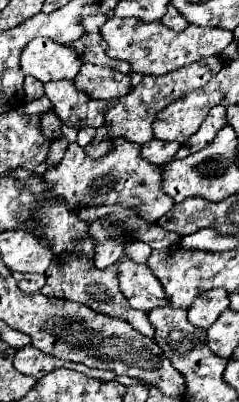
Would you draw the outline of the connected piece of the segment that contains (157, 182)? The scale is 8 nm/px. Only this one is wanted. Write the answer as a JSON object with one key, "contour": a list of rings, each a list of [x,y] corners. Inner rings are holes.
{"contour":[[[113,138],[113,148],[107,152],[107,156],[91,158],[91,156],[85,154],[85,150],[77,142],[73,142],[65,150],[63,160],[59,164],[55,164],[55,166],[49,166],[47,172],[43,174],[43,178],[47,178],[47,184],[55,190],[55,194],[59,194],[61,198],[67,200],[69,208],[77,210],[81,206],[119,202],[121,206],[135,208],[139,212],[139,216],[143,216],[147,222],[157,222],[163,214],[167,214],[171,210],[171,206],[175,202],[163,190],[163,166],[155,166],[155,164],[147,162],[145,158],[139,156],[139,150],[141,150],[141,146],[135,146],[135,142],[123,142],[123,138]]]}

